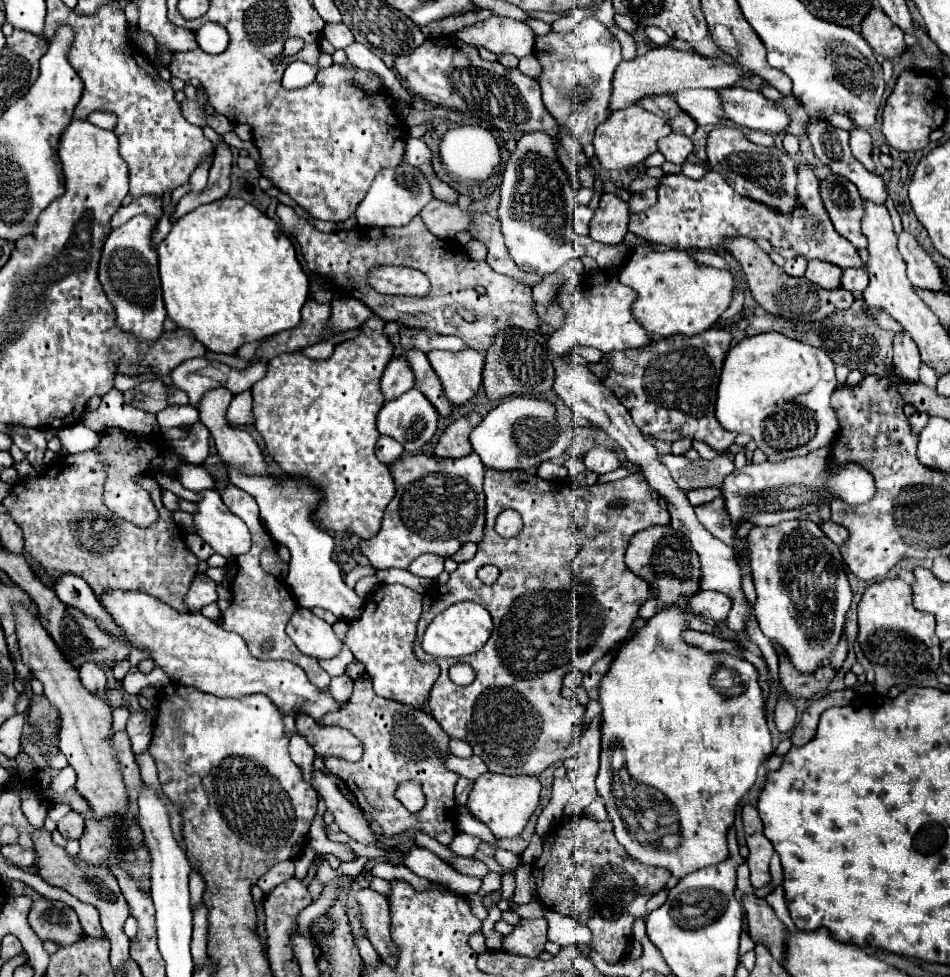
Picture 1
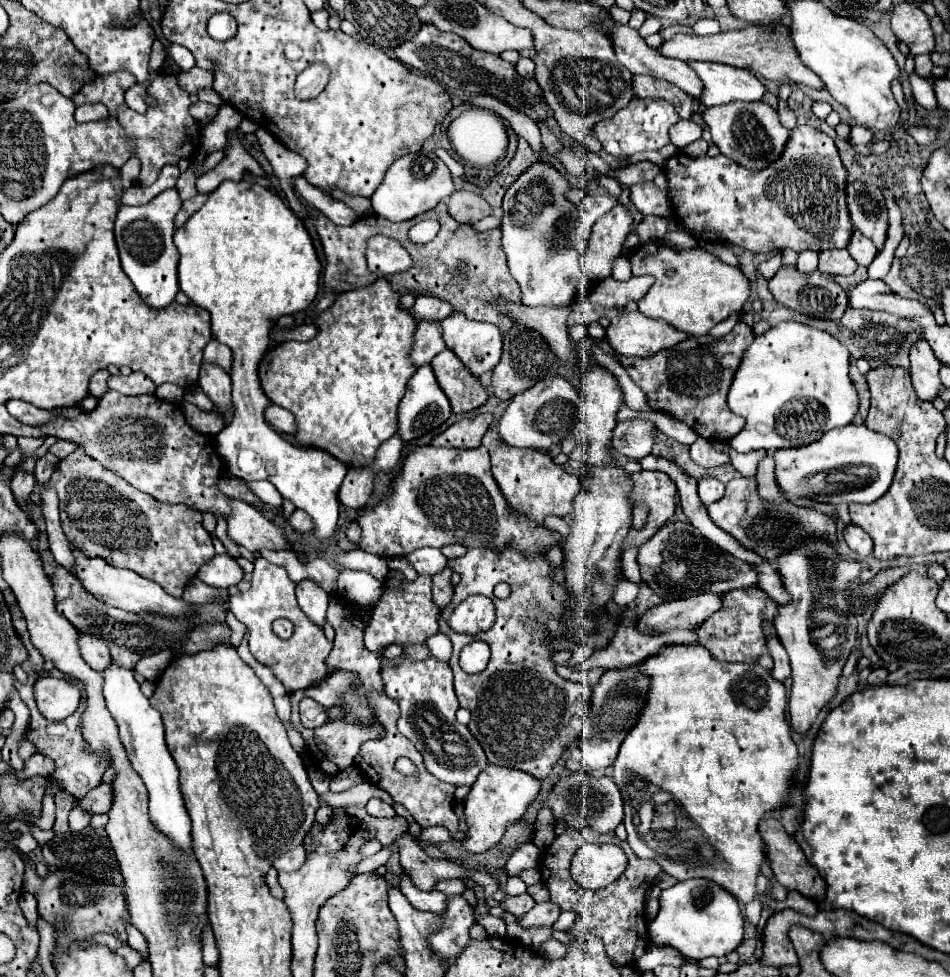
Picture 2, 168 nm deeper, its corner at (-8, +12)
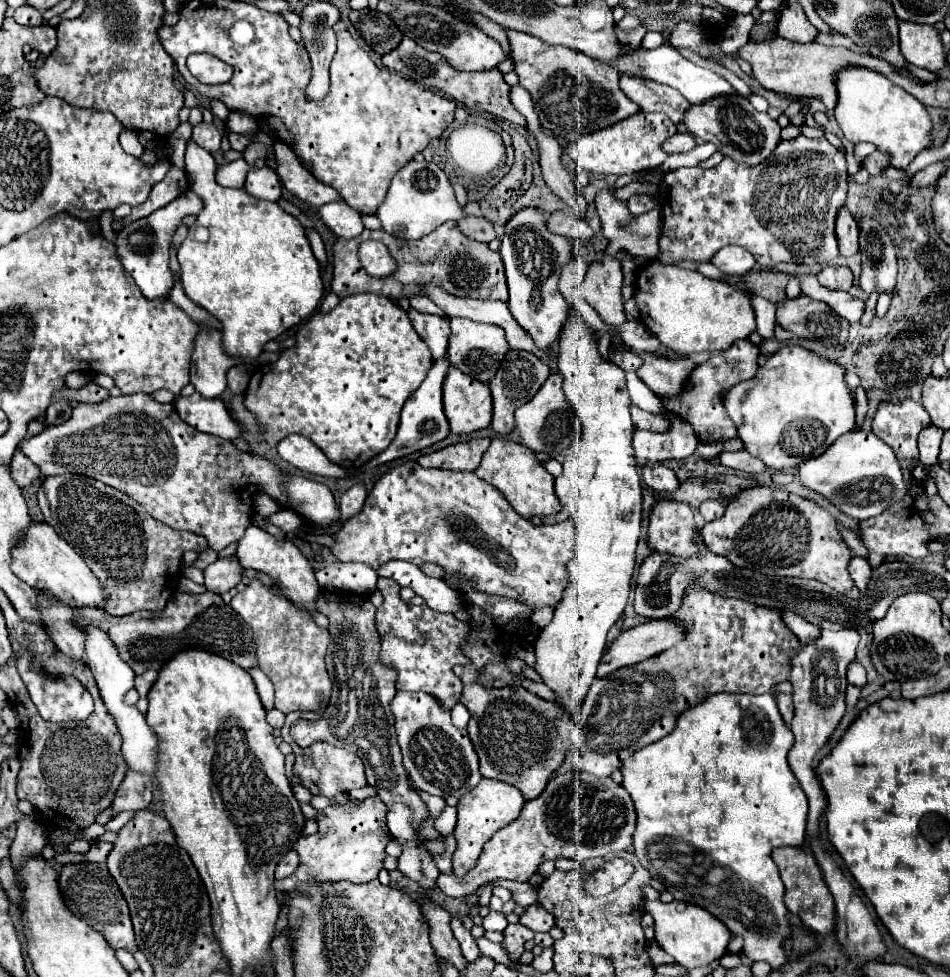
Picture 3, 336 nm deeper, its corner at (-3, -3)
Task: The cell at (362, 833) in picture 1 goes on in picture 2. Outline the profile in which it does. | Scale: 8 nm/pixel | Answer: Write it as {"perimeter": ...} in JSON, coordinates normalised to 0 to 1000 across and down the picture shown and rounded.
{"perimeter":[[[429,853],[417,859],[417,867],[421,869],[421,885],[425,887],[427,896],[438,906],[438,910],[455,912],[461,902],[478,900],[478,898],[501,900],[501,896],[505,896],[501,892],[491,892],[472,879],[457,879],[448,875],[438,863],[438,859],[434,859]]]}

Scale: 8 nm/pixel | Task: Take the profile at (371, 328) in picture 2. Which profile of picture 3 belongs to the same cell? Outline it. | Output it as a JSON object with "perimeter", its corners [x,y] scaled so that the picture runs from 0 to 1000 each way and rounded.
{"perimeter":[[[372,301],[361,305],[348,319],[329,321],[313,340],[313,354],[302,356],[292,371],[275,373],[266,379],[258,414],[277,434],[277,448],[292,454],[292,442],[313,442],[323,446],[340,465],[363,481],[380,479],[386,471],[403,463],[416,448],[420,422],[426,409],[447,389],[456,375],[449,354],[433,334],[428,319],[414,307],[399,301]]]}

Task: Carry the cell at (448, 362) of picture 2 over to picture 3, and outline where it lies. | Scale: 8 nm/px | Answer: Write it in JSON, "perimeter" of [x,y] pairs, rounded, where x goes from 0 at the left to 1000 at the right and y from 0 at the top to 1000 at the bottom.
{"perimeter":[[[477,375],[466,391],[466,416],[477,444],[494,444],[513,438],[517,432],[515,395]]]}

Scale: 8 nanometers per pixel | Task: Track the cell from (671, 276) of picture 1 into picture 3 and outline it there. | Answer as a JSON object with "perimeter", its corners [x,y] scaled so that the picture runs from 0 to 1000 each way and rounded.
{"perimeter":[[[694,266],[675,272],[666,301],[675,330],[706,360],[757,360],[795,338],[795,321],[788,303],[757,287],[746,287],[732,276],[704,272]]]}

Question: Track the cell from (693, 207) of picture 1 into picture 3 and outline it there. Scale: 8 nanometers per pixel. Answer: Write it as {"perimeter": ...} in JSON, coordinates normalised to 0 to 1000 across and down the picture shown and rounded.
{"perimeter":[[[841,137],[835,143],[820,145],[816,156],[797,170],[774,168],[772,164],[761,162],[753,172],[746,174],[729,170],[700,176],[694,186],[692,201],[698,221],[694,246],[696,268],[713,272],[721,272],[721,268],[744,268],[761,252],[774,250],[791,258],[801,274],[820,268],[849,272],[873,270],[883,262],[879,246],[879,225],[892,203],[892,166],[889,158],[875,149],[868,141],[856,143]]]}

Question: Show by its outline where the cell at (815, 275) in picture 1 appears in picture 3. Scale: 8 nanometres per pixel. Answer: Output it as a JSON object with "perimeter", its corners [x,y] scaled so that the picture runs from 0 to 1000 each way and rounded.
{"perimeter":[[[871,272],[860,280],[860,287],[875,297],[894,297],[898,293],[898,278],[892,272]]]}

